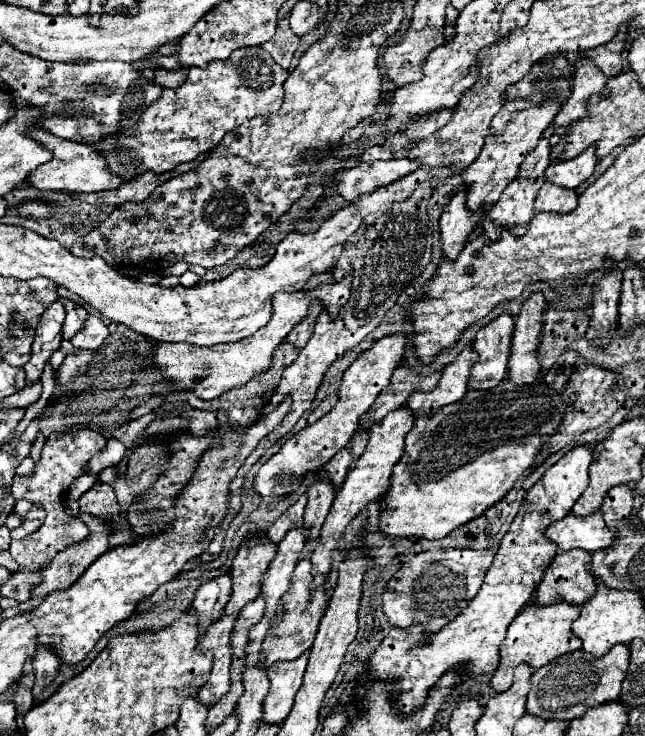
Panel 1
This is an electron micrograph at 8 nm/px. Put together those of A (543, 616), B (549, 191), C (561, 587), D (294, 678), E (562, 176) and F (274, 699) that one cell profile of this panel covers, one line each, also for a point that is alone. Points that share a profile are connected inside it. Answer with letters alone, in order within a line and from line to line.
A
B
C
D F
E

